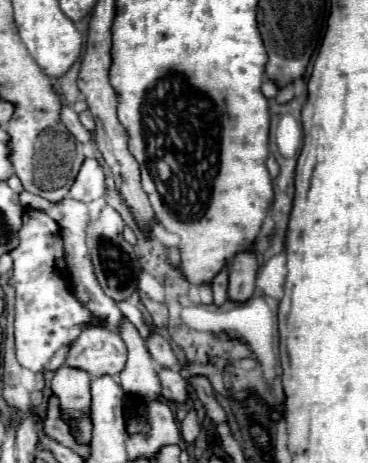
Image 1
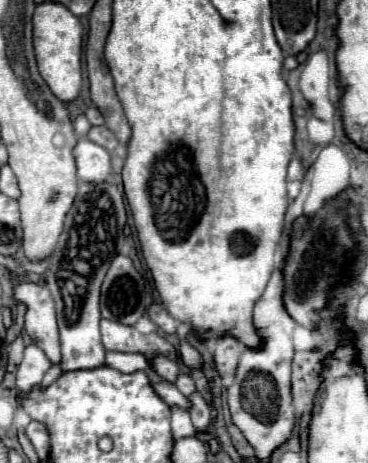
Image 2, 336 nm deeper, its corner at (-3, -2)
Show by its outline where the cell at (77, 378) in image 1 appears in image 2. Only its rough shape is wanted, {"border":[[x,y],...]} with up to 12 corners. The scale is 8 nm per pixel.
{"border":[[19,282],[25,330],[59,364],[59,328],[49,288]]}

